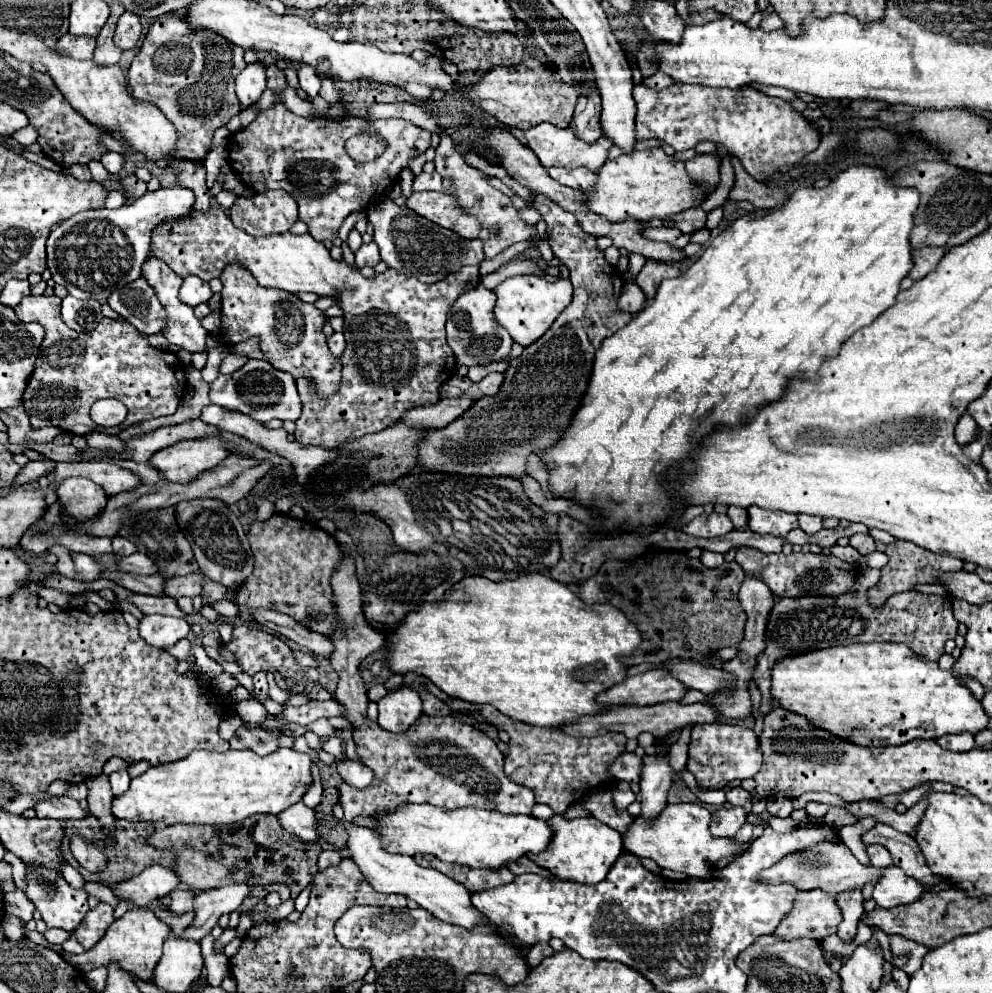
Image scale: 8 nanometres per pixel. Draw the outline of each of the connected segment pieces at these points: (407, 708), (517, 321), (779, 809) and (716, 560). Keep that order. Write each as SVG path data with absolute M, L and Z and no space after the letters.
M400 688L378 700L378 724L388 732L404 732L422 714L422 700L410 688Z
M512 276L496 286L496 308L494 316L500 326L504 326L514 342L522 346L530 346L538 340L556 320L556 316L572 302L573 286L569 279L562 277L548 282L542 276Z
M784 796L770 798L770 800L766 802L766 810L768 810L772 816L786 818L786 816L790 816L790 812L792 812L792 800L790 800L790 798L784 798Z
M704 550L702 556L700 556L700 560L702 560L704 566L708 566L708 568L716 568L716 566L722 566L722 564L724 564L724 554Z

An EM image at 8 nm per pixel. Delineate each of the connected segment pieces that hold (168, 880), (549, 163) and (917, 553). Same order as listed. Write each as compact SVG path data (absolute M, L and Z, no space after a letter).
M148 866L132 880L120 882L118 890L124 898L132 900L138 906L150 906L154 900L166 896L172 888L180 884L178 876L164 866Z
M542 122L542 124L536 124L536 126L528 128L528 130L524 130L524 138L528 142L528 148L538 156L538 160L546 168L552 168L552 166L564 166L564 168L586 166L592 172L598 172L600 166L606 162L608 148L612 146L612 142L606 136L602 136L594 144L586 144L580 138L576 138L570 128L556 128L554 124L548 124L548 122Z
M896 540L894 544L888 544L886 556L890 560L882 568L878 584L874 584L872 588L868 588L868 592L866 592L868 602L872 606L882 606L892 594L914 590L914 586L918 586L918 584L940 584L942 582L940 580L942 574L946 574L946 572L958 572L962 568L962 564L964 564L960 558L938 556L938 554L928 552L928 550L924 550L924 548L920 548L920 546L912 544L912 542L906 542L906 540Z

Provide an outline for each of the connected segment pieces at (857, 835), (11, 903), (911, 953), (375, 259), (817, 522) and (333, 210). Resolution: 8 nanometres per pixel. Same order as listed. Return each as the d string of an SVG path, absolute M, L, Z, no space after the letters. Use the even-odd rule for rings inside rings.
M862 818L856 824L848 824L848 826L838 828L840 840L852 850L852 854L860 862L870 862L868 854L864 850L864 844L860 844L860 842L862 842L862 834L866 834L868 830L872 830L872 826L876 826L876 820L874 818Z
M14 890L14 892L8 892L8 894L4 896L4 910L6 910L8 914L18 916L24 924L30 922L30 920L32 920L32 914L34 914L34 906L32 906L32 902L24 896L22 890Z
M888 936L888 938L890 938L892 956L894 956L894 966L904 970L906 974L916 972L922 966L922 958L926 956L928 948L908 938L900 938L900 936Z
M374 242L362 244L362 248L356 252L356 268L364 268L364 266L374 268L378 262L380 262L380 254Z
M798 514L798 522L800 522L800 528L802 528L806 534L814 534L814 532L822 530L822 518L818 518L818 516Z
M274 104L268 110L260 110L256 120L250 122L244 130L236 132L228 140L228 160L234 172L242 178L246 186L252 184L254 192L266 192L272 188L280 188L288 192L296 202L298 202L298 212L300 220L308 224L310 236L318 242L324 240L334 240L338 234L338 228L342 226L344 218L352 212L366 210L368 206L374 204L376 194L390 194L392 186L398 180L398 174L402 168L408 166L408 162L416 156L420 156L428 146L430 146L430 132L414 126L412 122L406 120L376 120L376 122L366 122L356 116L346 116L346 118L302 118L286 110L282 104ZM356 134L372 134L380 136L386 142L386 152L366 164L354 162L346 152L344 152L344 142L350 136Z

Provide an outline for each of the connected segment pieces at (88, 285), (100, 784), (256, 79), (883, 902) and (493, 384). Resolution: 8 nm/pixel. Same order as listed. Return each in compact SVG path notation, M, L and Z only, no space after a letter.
M176 186L146 192L132 204L122 204L116 210L100 208L68 218L52 230L46 244L48 270L52 272L54 282L66 286L68 294L76 298L96 298L100 304L106 304L114 290L140 278L142 264L150 254L150 232L156 222L184 216L192 204L194 192Z
M100 774L96 778L88 778L86 786L90 788L90 794L88 794L88 812L94 814L100 820L104 842L108 844L108 842L112 842L112 826L116 822L116 818L112 814L114 794L110 790L108 776Z
M260 62L248 64L236 78L236 94L242 108L254 104L262 96L264 88L266 88L266 66Z
M888 866L882 874L882 880L874 886L872 898L880 908L894 908L898 904L910 904L918 900L924 892L924 886L914 878L906 876L898 866Z
M490 372L488 376L484 376L484 378L478 382L478 388L480 388L482 394L498 394L502 380L504 380L502 374L498 374L498 372Z

